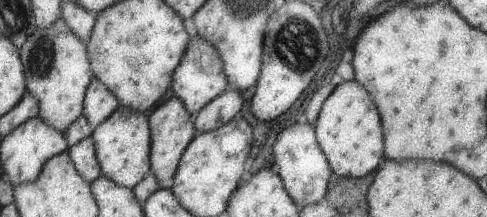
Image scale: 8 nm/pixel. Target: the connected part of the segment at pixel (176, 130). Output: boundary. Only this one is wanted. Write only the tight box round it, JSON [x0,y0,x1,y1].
[147,95,195,180]

